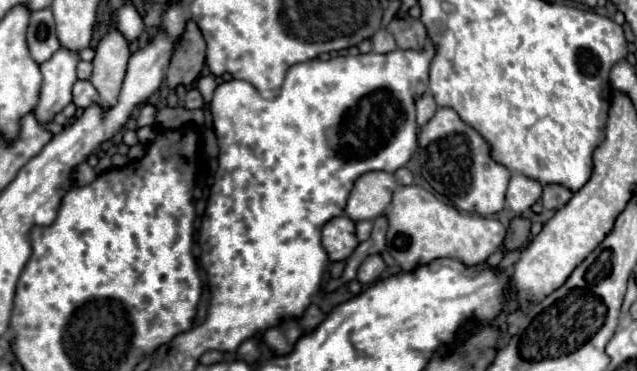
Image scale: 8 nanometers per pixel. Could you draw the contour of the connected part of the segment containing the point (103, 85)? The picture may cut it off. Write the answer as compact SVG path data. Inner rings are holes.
M111 30L99 42L97 54L93 58L91 84L97 90L99 106L103 108L115 106L125 78L127 60L129 60L129 42L117 30Z

